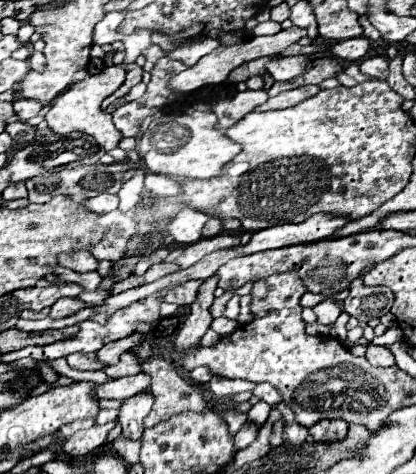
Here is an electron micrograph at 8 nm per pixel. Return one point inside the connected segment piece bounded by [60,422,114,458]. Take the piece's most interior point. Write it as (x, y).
(85, 441)

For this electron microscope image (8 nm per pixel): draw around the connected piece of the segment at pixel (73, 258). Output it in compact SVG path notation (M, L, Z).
M76 252L70 256L62 256L58 262L60 262L60 266L72 268L76 272L92 272L98 268L100 260L96 260L90 252Z

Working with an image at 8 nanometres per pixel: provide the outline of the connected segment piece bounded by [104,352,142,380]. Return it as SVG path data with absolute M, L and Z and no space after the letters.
M126 352L126 356L122 356L122 360L116 366L104 368L104 372L110 376L110 380L118 380L118 378L124 378L124 376L138 374L138 372L142 372L142 368L138 364L138 358L132 352Z

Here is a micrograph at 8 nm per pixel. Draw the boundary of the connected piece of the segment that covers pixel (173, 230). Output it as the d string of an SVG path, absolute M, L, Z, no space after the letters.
M184 208L178 212L178 216L168 224L168 234L174 238L174 242L188 246L198 240L202 240L202 228L208 222L210 216L204 216L198 210Z

